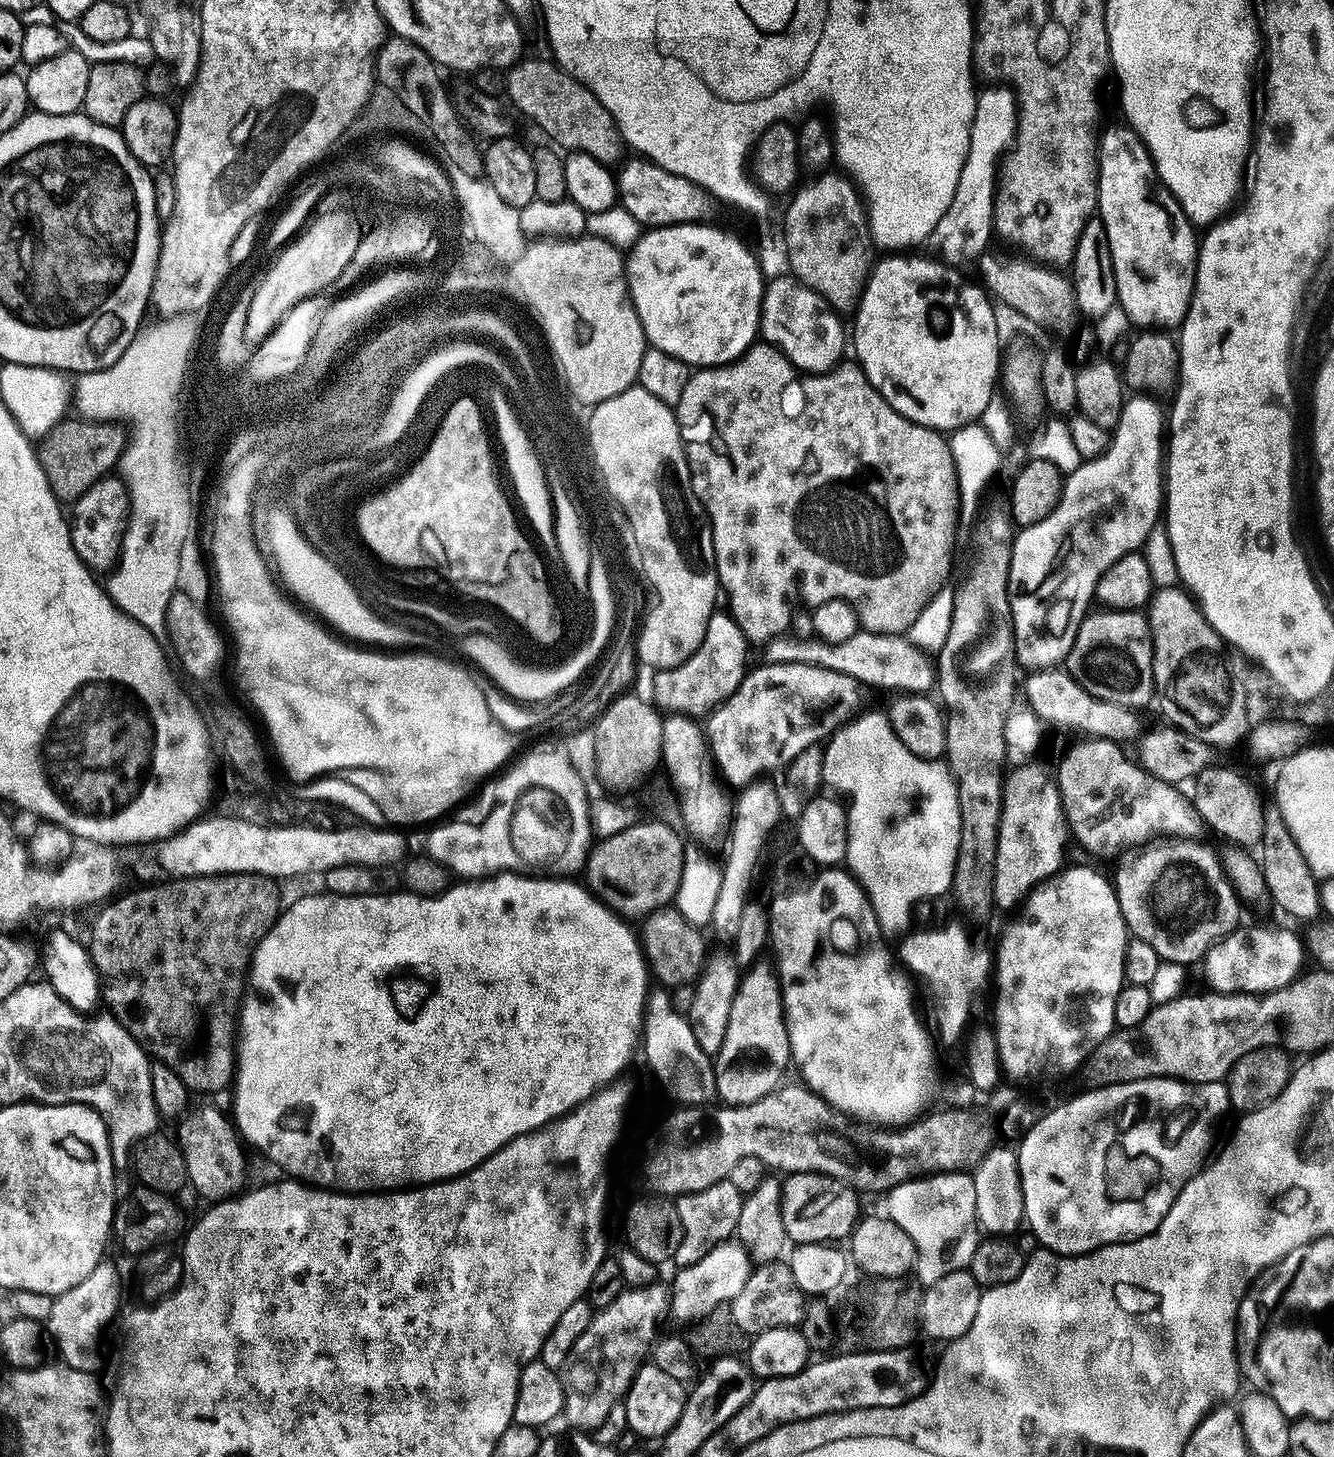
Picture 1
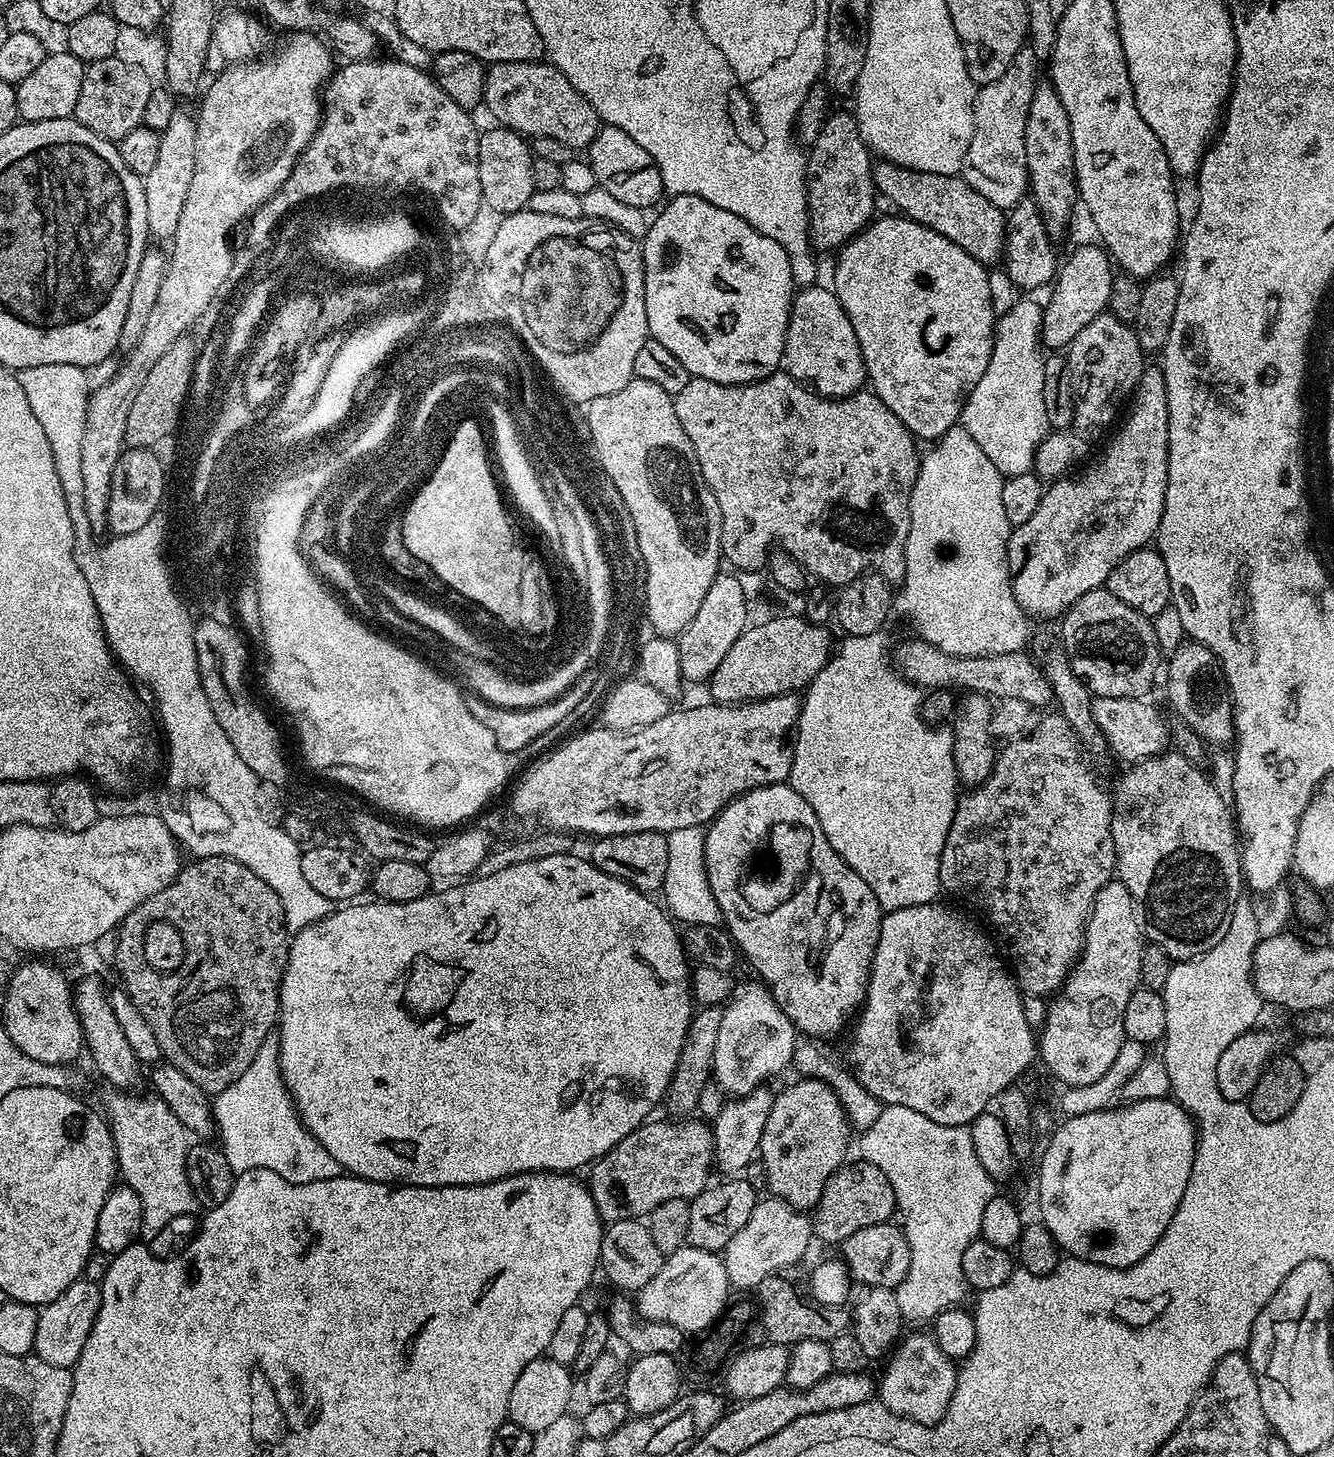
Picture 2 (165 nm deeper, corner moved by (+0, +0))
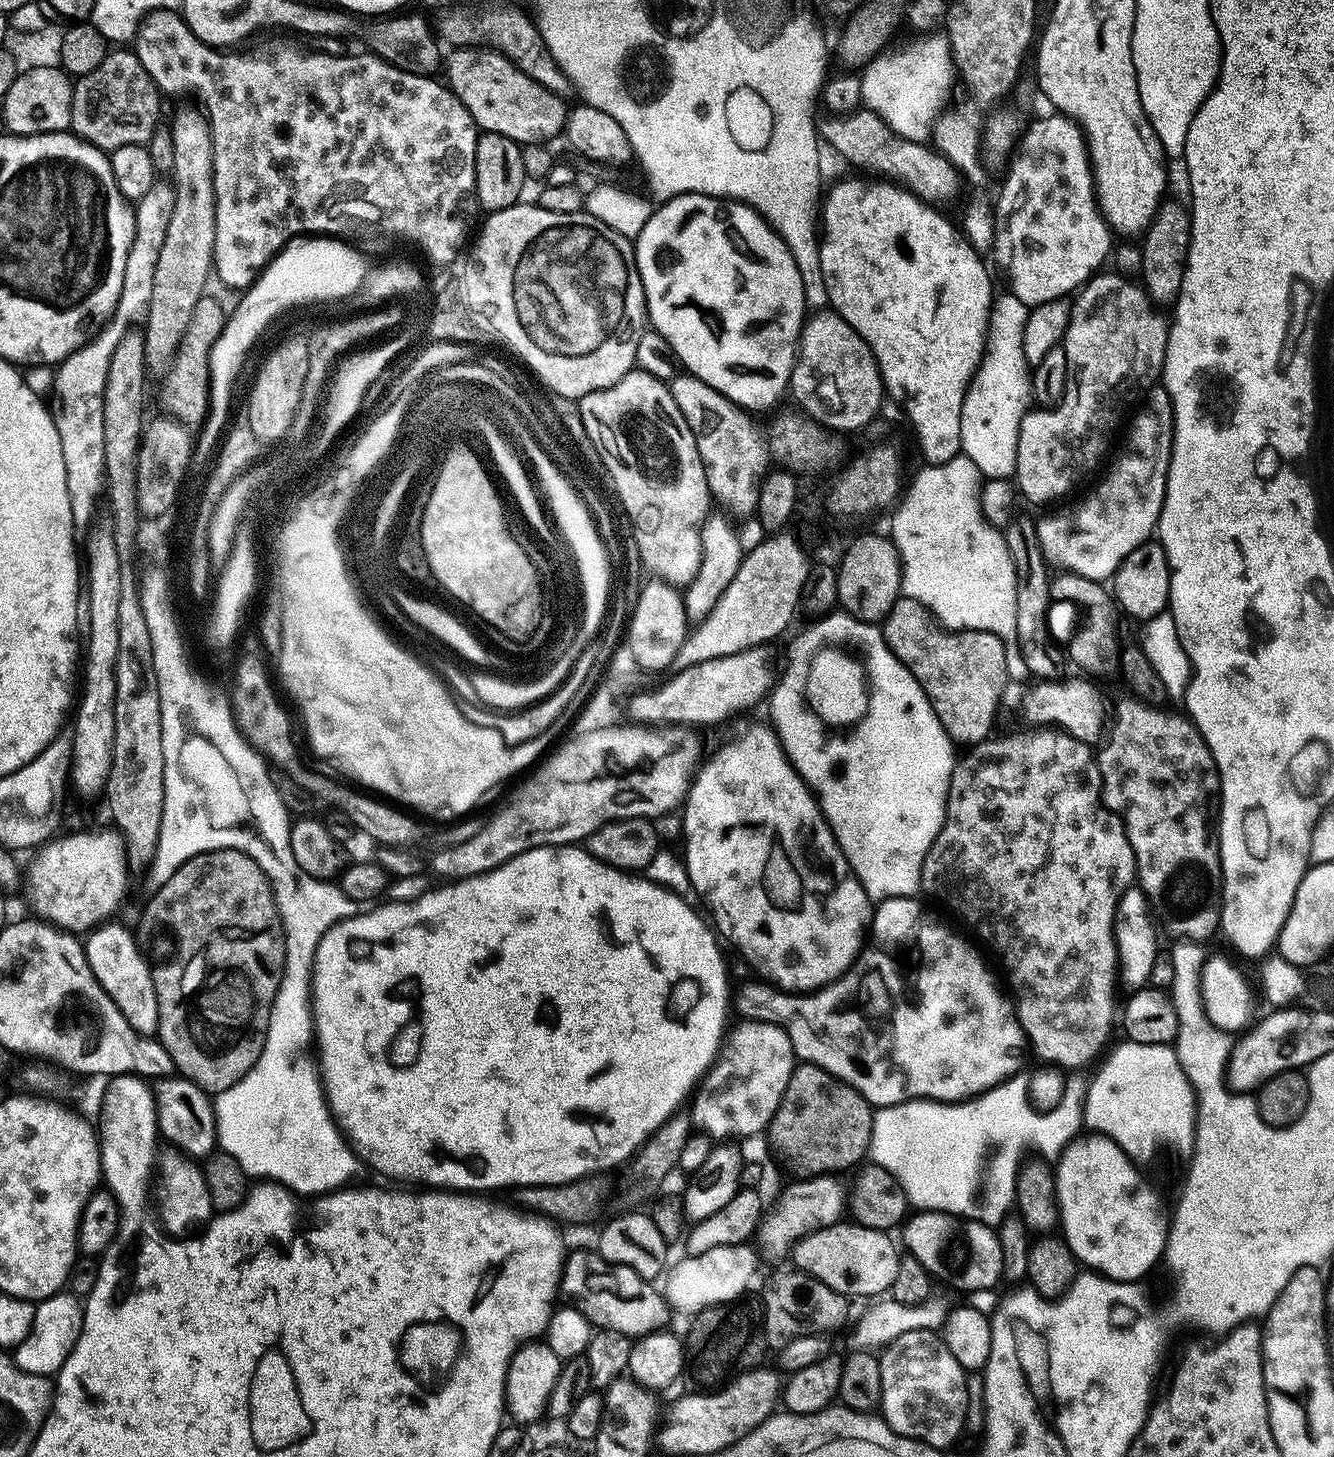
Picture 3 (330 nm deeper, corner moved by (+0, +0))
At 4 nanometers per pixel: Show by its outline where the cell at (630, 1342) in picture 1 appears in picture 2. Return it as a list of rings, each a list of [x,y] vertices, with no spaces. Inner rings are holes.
[[[685,1246],[665,1259],[662,1270],[635,1297],[634,1307],[645,1320],[666,1322],[695,1334],[709,1328],[729,1303],[730,1285],[723,1259],[717,1253]]]

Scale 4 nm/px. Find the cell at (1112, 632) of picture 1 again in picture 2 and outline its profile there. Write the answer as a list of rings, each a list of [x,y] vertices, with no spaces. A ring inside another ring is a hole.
[[[1101,586],[1078,597],[1059,624],[1058,635],[1070,658],[1070,666],[1093,697],[1144,698],[1149,695],[1156,671],[1162,668],[1162,651],[1149,617],[1126,606],[1126,602],[1110,594],[1108,587]]]

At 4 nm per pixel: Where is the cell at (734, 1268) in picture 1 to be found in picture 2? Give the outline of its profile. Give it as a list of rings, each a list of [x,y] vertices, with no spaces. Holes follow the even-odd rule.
[[[757,1199],[750,1222],[746,1222],[746,1226],[742,1226],[722,1250],[724,1269],[733,1289],[755,1289],[762,1278],[775,1276],[781,1270],[788,1270],[791,1264],[798,1263],[807,1254],[808,1243],[813,1243],[812,1222],[803,1211],[791,1208],[785,1200],[767,1199]]]

